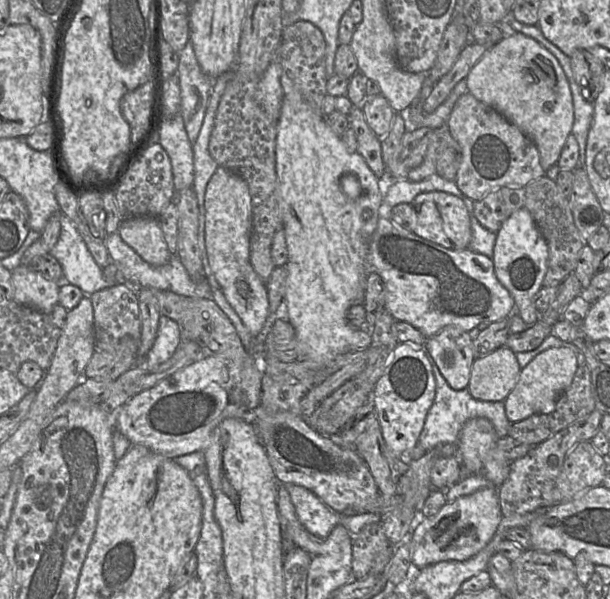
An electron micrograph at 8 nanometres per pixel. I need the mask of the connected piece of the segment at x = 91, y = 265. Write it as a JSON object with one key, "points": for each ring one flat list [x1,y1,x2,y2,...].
{"points":[[61,213,60,223,61,230,59,239,49,253,60,263,64,274,64,281,76,286,87,296,118,284,115,281,117,268,114,266,114,263,111,262,107,267,101,268,90,253,73,222]]}

